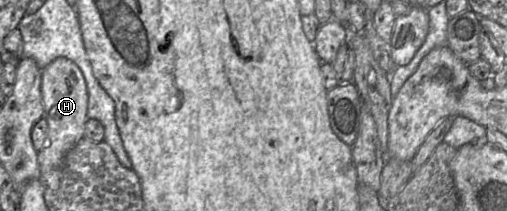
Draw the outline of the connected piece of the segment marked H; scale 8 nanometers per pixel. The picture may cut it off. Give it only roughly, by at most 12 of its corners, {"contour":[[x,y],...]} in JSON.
{"contour":[[58,57],[42,69],[40,175],[85,138],[88,90]]}

